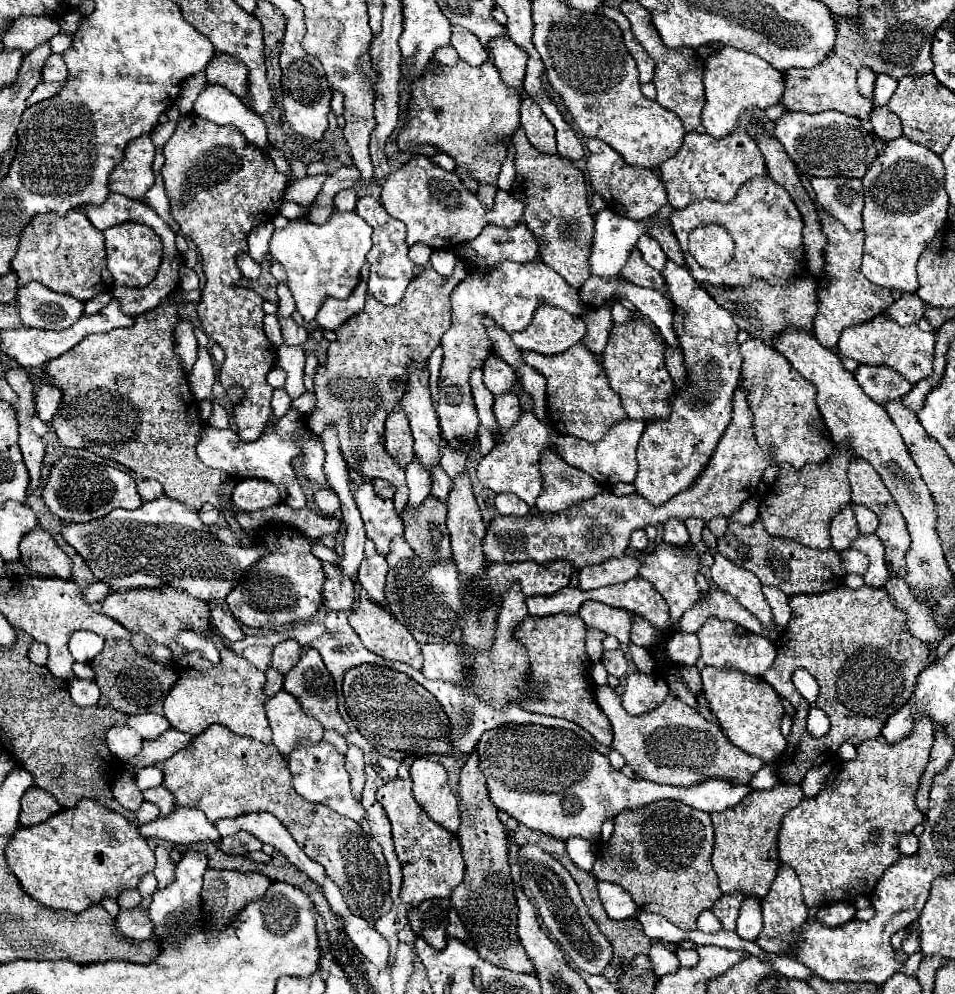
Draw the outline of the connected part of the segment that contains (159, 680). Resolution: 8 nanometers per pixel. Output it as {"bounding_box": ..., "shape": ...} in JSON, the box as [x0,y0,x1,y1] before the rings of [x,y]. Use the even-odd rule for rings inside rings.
{"bounding_box":[89,639,177,715],"shape":[[[107,639],[105,649],[89,663],[95,673],[95,683],[101,689],[99,707],[113,707],[127,715],[137,713],[163,713],[163,701],[169,695],[171,687],[177,681],[177,673],[173,669],[165,669],[165,665],[157,665],[155,661],[139,655],[129,641]]]}

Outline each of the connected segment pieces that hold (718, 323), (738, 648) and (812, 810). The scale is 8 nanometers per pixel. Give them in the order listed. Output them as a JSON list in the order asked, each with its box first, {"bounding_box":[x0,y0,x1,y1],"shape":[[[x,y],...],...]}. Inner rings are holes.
[{"bounding_box":[635,261,741,505],"shape":[[[667,261],[665,273],[663,273],[667,287],[669,287],[669,299],[675,305],[675,333],[679,339],[679,347],[685,355],[685,385],[675,387],[673,397],[669,397],[671,417],[669,419],[657,419],[653,423],[647,423],[645,433],[637,447],[637,461],[639,471],[635,479],[635,491],[645,497],[653,505],[665,505],[671,497],[681,493],[683,489],[689,489],[697,477],[705,471],[705,465],[709,463],[709,457],[713,455],[713,449],[717,447],[717,441],[723,437],[725,429],[729,427],[729,417],[733,415],[733,393],[739,385],[739,369],[741,369],[741,355],[739,355],[739,343],[737,343],[737,331],[739,327],[733,321],[733,315],[719,307],[715,299],[693,281],[693,275],[685,269],[675,265],[673,261]]]},{"bounding_box":[695,617,777,677],"shape":[[[717,617],[707,619],[695,635],[699,639],[701,659],[705,661],[705,665],[713,665],[719,669],[739,669],[747,675],[761,677],[771,667],[771,663],[777,655],[775,645],[771,641],[767,641],[765,637],[747,631],[733,621],[721,621]]]},{"bounding_box":[779,715,933,927],"shape":[[[923,715],[917,717],[915,729],[913,729],[903,741],[899,741],[899,743],[895,743],[895,745],[887,743],[883,737],[863,741],[863,743],[857,747],[857,753],[859,753],[859,755],[857,755],[855,761],[847,761],[847,763],[835,765],[835,767],[831,769],[831,773],[829,773],[829,777],[827,777],[823,789],[821,789],[815,797],[803,797],[803,801],[801,801],[795,809],[791,809],[789,813],[785,813],[785,817],[783,817],[783,821],[781,821],[781,831],[779,831],[779,859],[795,869],[795,873],[797,873],[801,885],[803,885],[805,905],[807,905],[807,907],[819,907],[819,905],[823,905],[823,907],[817,911],[817,915],[815,915],[815,919],[821,921],[821,925],[839,927],[839,925],[851,921],[851,919],[853,919],[853,913],[855,913],[853,903],[857,901],[857,897],[871,897],[871,893],[873,893],[873,889],[875,889],[875,883],[881,879],[883,871],[885,871],[889,865],[893,865],[893,863],[897,861],[897,857],[901,857],[901,853],[899,853],[899,835],[901,835],[901,833],[909,833],[909,831],[913,831],[913,827],[915,827],[917,823],[923,823],[925,815],[923,815],[923,813],[917,809],[917,805],[915,805],[915,793],[917,793],[917,787],[919,787],[919,777],[923,775],[923,771],[925,771],[925,767],[927,767],[929,753],[931,753],[931,745],[933,745],[933,725],[931,725],[929,717],[923,717]],[[871,835],[877,835],[877,837],[879,837],[877,843],[871,843]]]}]

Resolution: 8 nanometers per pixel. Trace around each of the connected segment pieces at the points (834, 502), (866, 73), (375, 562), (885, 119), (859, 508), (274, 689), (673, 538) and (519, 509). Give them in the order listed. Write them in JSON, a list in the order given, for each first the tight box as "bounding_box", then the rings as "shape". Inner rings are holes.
[{"bounding_box":[759,445,853,549],"shape":[[[835,445],[831,457],[827,457],[821,463],[803,465],[801,471],[793,469],[791,465],[781,465],[777,481],[769,487],[771,493],[765,493],[759,505],[759,519],[765,523],[767,533],[775,537],[793,539],[807,547],[829,549],[831,521],[849,503],[851,497],[847,469],[849,461],[853,459],[853,453],[841,449],[841,445]]]},{"bounding_box":[857,69,875,101],"shape":[[[861,69],[857,73],[857,85],[859,85],[859,93],[863,97],[867,97],[869,101],[873,101],[873,85],[875,85],[875,73],[871,69]]]},{"bounding_box":[359,539,387,605],"shape":[[[367,539],[365,543],[365,559],[359,567],[359,583],[361,587],[369,593],[369,599],[385,605],[385,595],[383,595],[383,587],[385,587],[385,575],[387,575],[387,561],[385,555],[379,555],[375,551],[373,541]]]},{"bounding_box":[871,107,901,143],"shape":[[[875,107],[871,111],[871,123],[873,123],[873,129],[875,129],[875,135],[881,137],[885,143],[891,141],[891,139],[897,139],[901,137],[901,119],[887,111],[887,107]]]},{"bounding_box":[855,505,879,535],"shape":[[[855,505],[855,513],[857,513],[857,523],[859,523],[861,533],[865,533],[865,535],[867,533],[875,533],[875,529],[879,525],[877,515],[871,509],[863,507],[863,505]]]},{"bounding_box":[265,667,283,697],"shape":[[[269,667],[269,669],[265,671],[265,677],[267,677],[267,681],[265,681],[265,695],[267,695],[267,697],[273,697],[273,695],[279,693],[281,687],[283,687],[283,675],[277,673],[273,667]]]},{"bounding_box":[663,519,691,547],"shape":[[[669,519],[665,523],[663,541],[667,545],[673,545],[673,547],[687,547],[691,543],[691,539],[689,539],[689,533],[687,533],[685,523],[681,519]]]},{"bounding_box":[495,495,529,515],"shape":[[[497,495],[495,497],[495,507],[501,515],[527,515],[529,507],[525,507],[525,503],[517,497],[517,495]]]}]

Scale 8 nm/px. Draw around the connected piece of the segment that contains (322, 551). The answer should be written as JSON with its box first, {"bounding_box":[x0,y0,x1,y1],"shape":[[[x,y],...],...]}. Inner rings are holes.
{"bounding_box":[313,543,341,565],"shape":[[[313,543],[313,553],[317,553],[317,557],[321,561],[327,561],[327,563],[335,563],[337,565],[337,561],[341,561],[341,557],[333,549],[329,549],[329,547],[321,545],[321,543]]]}

